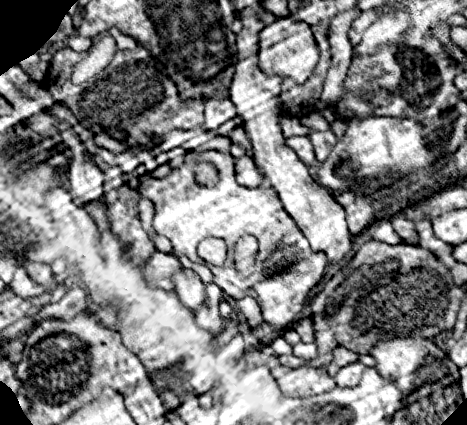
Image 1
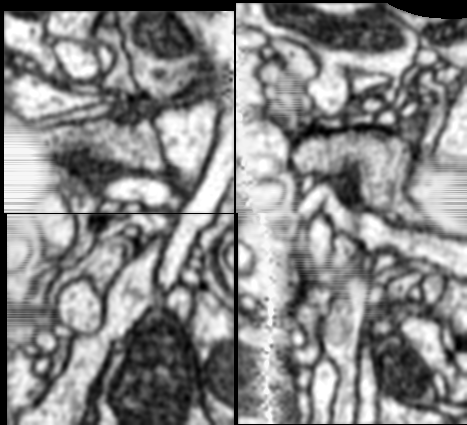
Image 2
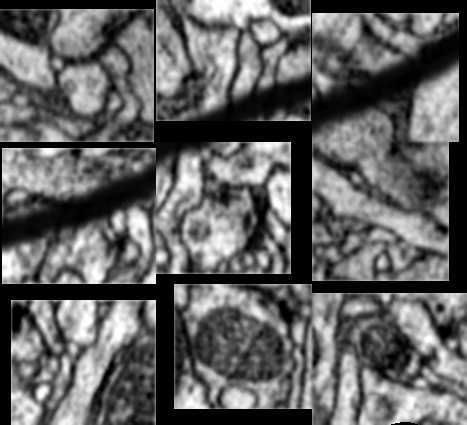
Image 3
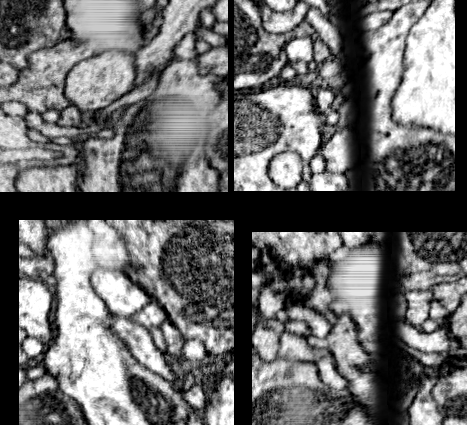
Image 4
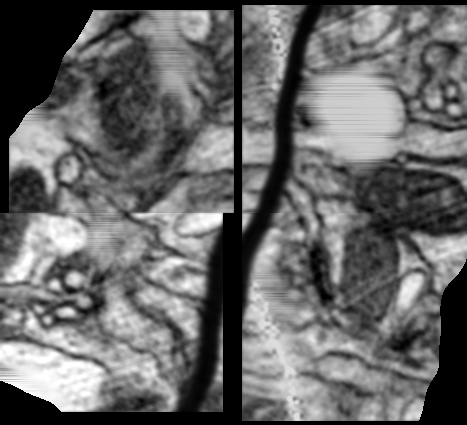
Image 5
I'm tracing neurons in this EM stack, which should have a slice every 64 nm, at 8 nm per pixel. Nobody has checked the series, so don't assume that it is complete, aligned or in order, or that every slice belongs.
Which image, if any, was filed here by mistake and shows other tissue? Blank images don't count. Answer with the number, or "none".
none

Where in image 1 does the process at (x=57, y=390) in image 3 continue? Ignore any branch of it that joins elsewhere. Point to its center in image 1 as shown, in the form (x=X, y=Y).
(x=273, y=0)

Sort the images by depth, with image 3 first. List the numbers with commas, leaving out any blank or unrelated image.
3, 2, 5, 1, 4

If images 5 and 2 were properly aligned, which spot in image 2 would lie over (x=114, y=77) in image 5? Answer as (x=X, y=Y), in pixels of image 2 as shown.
(x=158, y=18)

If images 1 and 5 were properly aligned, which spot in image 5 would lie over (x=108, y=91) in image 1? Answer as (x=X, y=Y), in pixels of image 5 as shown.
(x=377, y=291)

